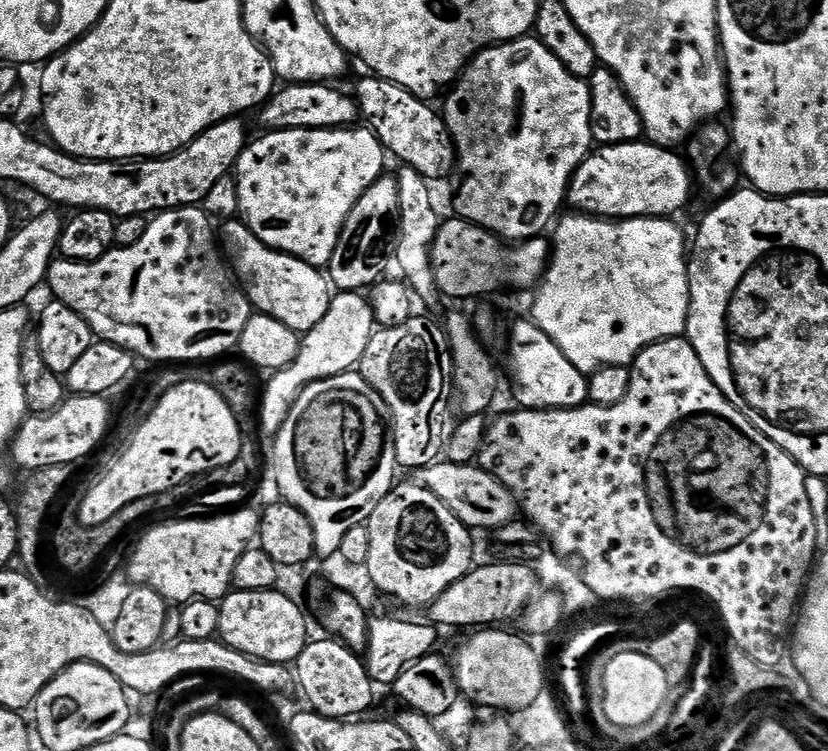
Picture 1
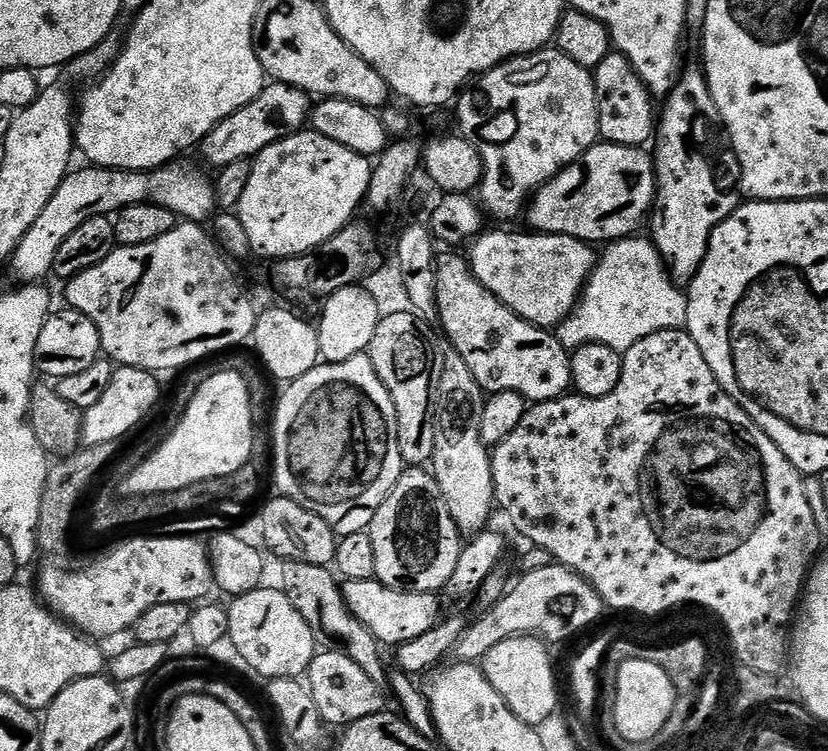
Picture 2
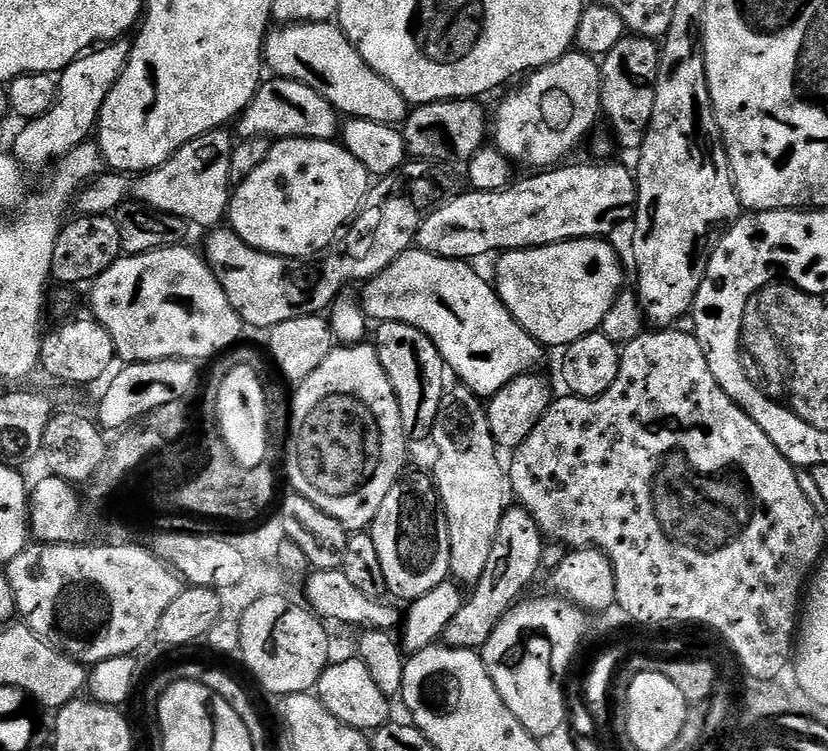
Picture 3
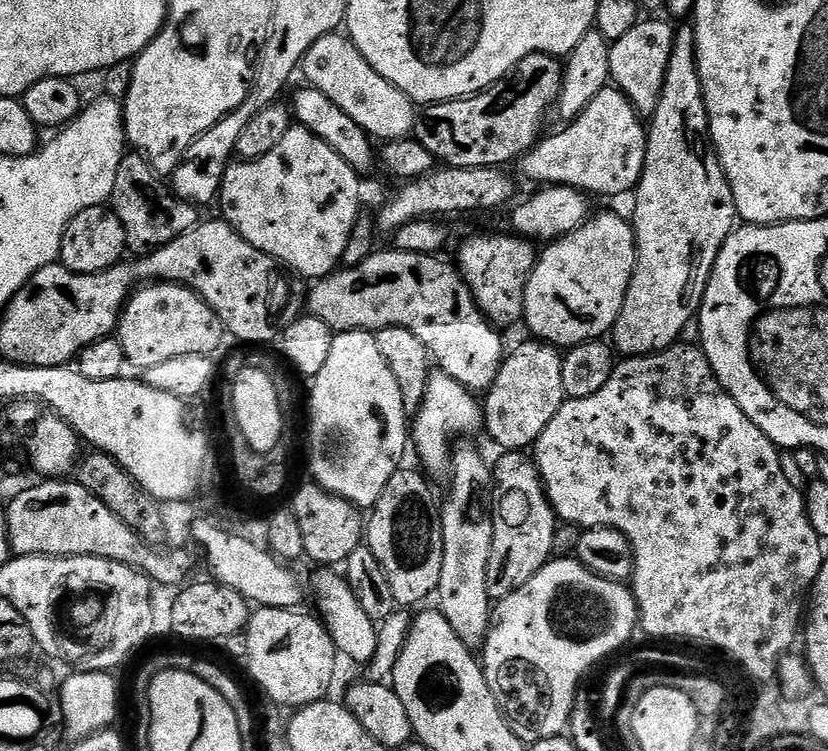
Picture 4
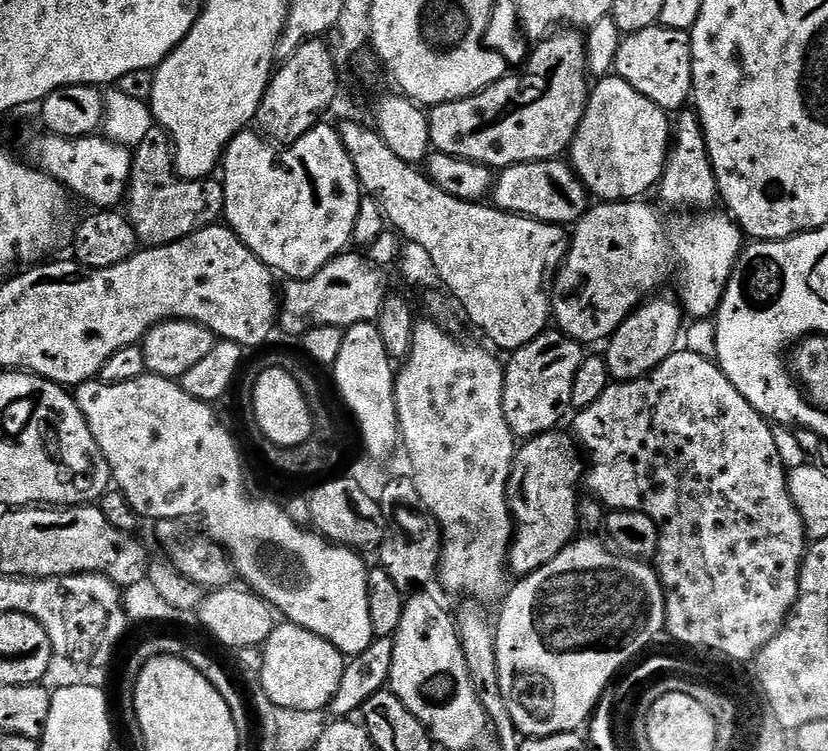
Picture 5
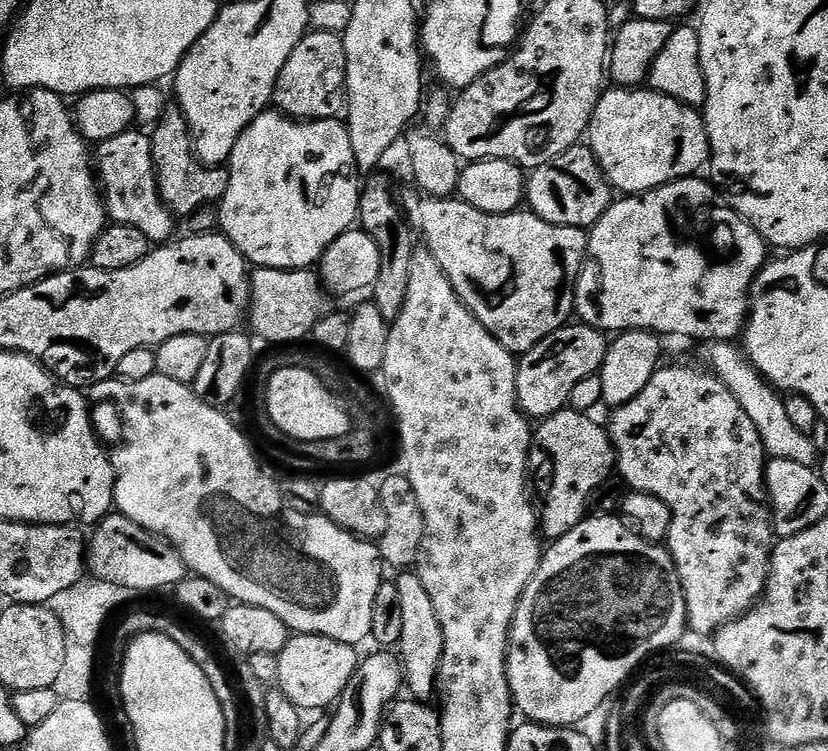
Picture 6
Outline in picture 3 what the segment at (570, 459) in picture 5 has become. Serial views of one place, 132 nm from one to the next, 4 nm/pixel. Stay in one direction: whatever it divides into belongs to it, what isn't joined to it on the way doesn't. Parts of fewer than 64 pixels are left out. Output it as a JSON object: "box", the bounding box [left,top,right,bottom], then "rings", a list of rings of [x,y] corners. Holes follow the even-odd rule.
{"box":[442,506,546,650],"rings":[[[519,506],[509,507],[498,526],[485,573],[475,584],[470,598],[465,599],[462,610],[458,610],[450,626],[446,626],[442,640],[447,647],[462,650],[483,649],[494,626],[498,626],[500,619],[509,612],[513,604],[525,595],[524,587],[535,578],[536,571],[544,560],[544,544],[546,545],[546,537],[531,514]]]}

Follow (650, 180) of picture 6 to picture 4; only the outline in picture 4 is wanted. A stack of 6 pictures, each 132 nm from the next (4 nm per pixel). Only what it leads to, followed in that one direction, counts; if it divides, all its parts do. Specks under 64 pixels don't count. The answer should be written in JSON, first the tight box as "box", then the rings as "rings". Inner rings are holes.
{"box":[518,88,648,197],"rings":[[[603,88],[576,120],[563,127],[553,136],[545,135],[518,161],[521,174],[529,176],[536,186],[574,188],[595,197],[631,193],[640,183],[648,145],[646,124],[619,88]]]}

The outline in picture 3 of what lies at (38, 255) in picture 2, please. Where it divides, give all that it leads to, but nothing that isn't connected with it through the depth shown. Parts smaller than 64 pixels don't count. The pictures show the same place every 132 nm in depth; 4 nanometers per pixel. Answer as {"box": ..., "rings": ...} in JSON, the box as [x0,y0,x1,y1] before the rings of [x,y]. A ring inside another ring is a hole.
{"box":[75,130,234,230],"rings":[[[217,130],[209,135],[194,138],[194,142],[182,146],[163,166],[153,168],[139,178],[128,174],[97,176],[76,193],[75,211],[82,216],[107,216],[115,213],[116,209],[125,203],[127,196],[124,195],[129,192],[133,201],[143,204],[146,208],[153,208],[155,212],[177,216],[188,221],[189,225],[196,227],[197,224],[198,227],[204,228],[203,230],[215,229],[227,217],[230,199],[228,179],[234,140],[226,133],[227,131]]]}

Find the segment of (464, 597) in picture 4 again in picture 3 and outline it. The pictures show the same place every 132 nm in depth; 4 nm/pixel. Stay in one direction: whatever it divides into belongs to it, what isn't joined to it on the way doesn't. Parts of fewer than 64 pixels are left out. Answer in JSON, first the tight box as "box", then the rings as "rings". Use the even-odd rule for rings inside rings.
{"box":[430,385,510,588],"rings":[[[463,385],[455,387],[445,391],[432,427],[430,440],[437,450],[432,476],[450,534],[450,574],[457,583],[470,588],[485,573],[498,526],[508,509],[510,485],[505,465],[498,456],[498,445],[490,434],[483,401]]]}

